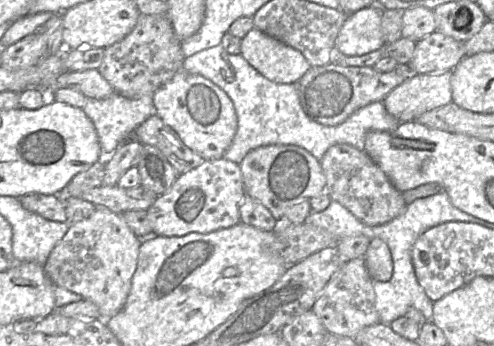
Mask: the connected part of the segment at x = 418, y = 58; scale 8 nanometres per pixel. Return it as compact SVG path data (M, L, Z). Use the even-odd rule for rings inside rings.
M435 31L416 42L408 66L413 73L439 74L452 71L466 56L464 42Z

